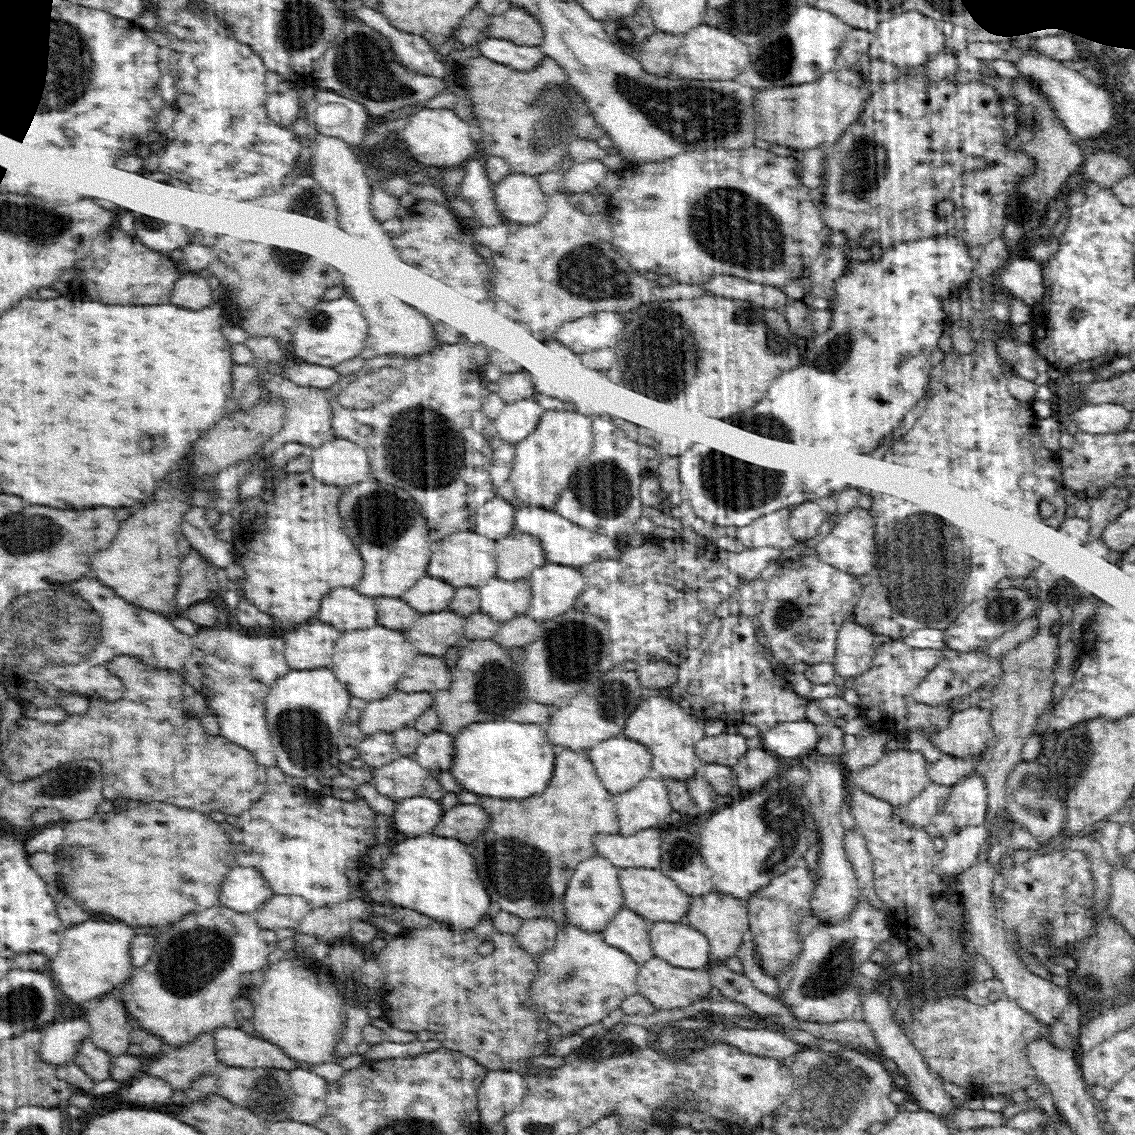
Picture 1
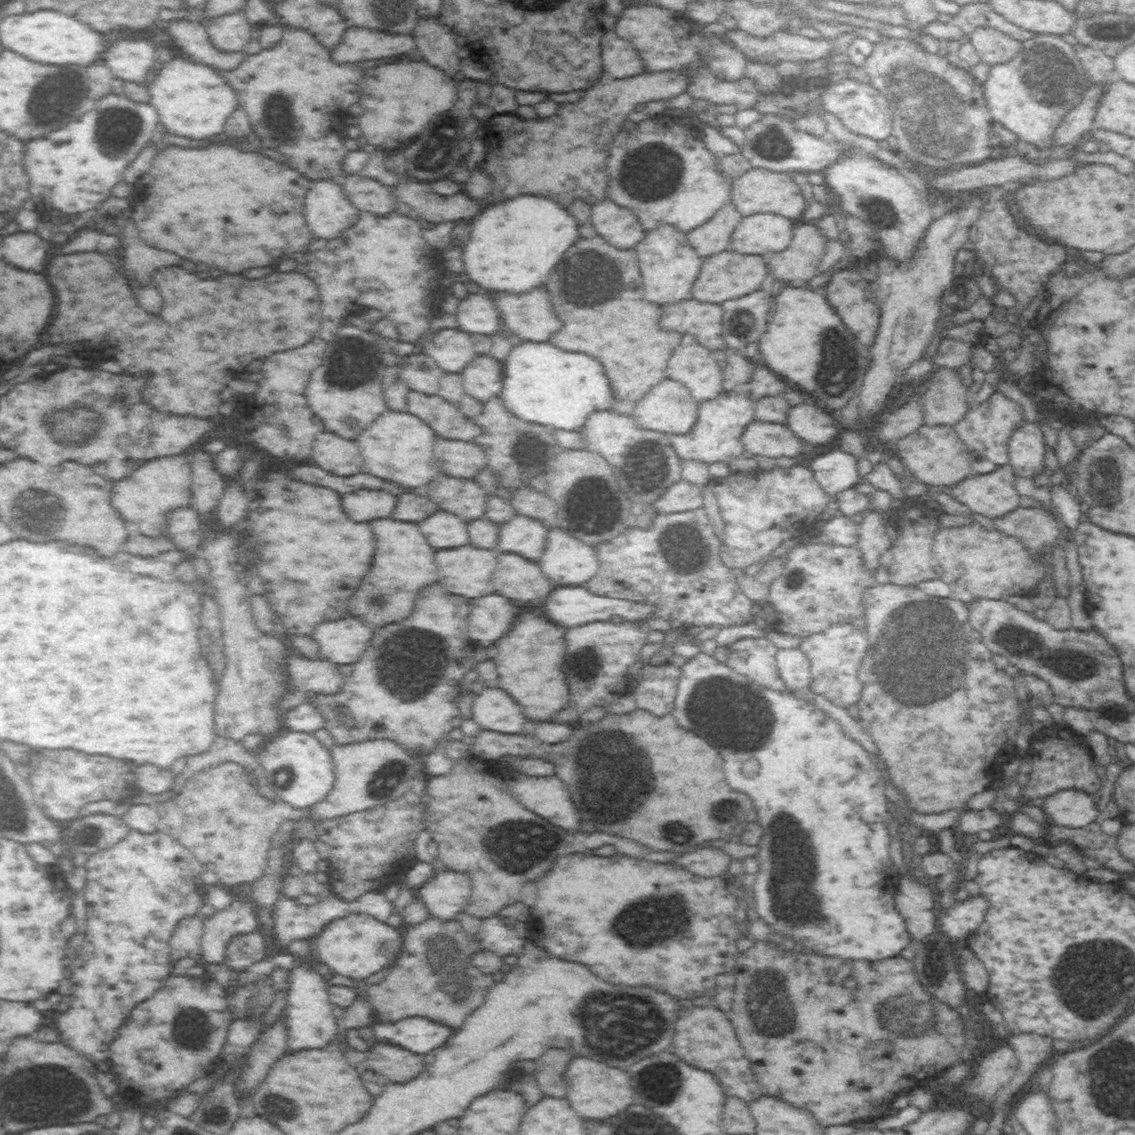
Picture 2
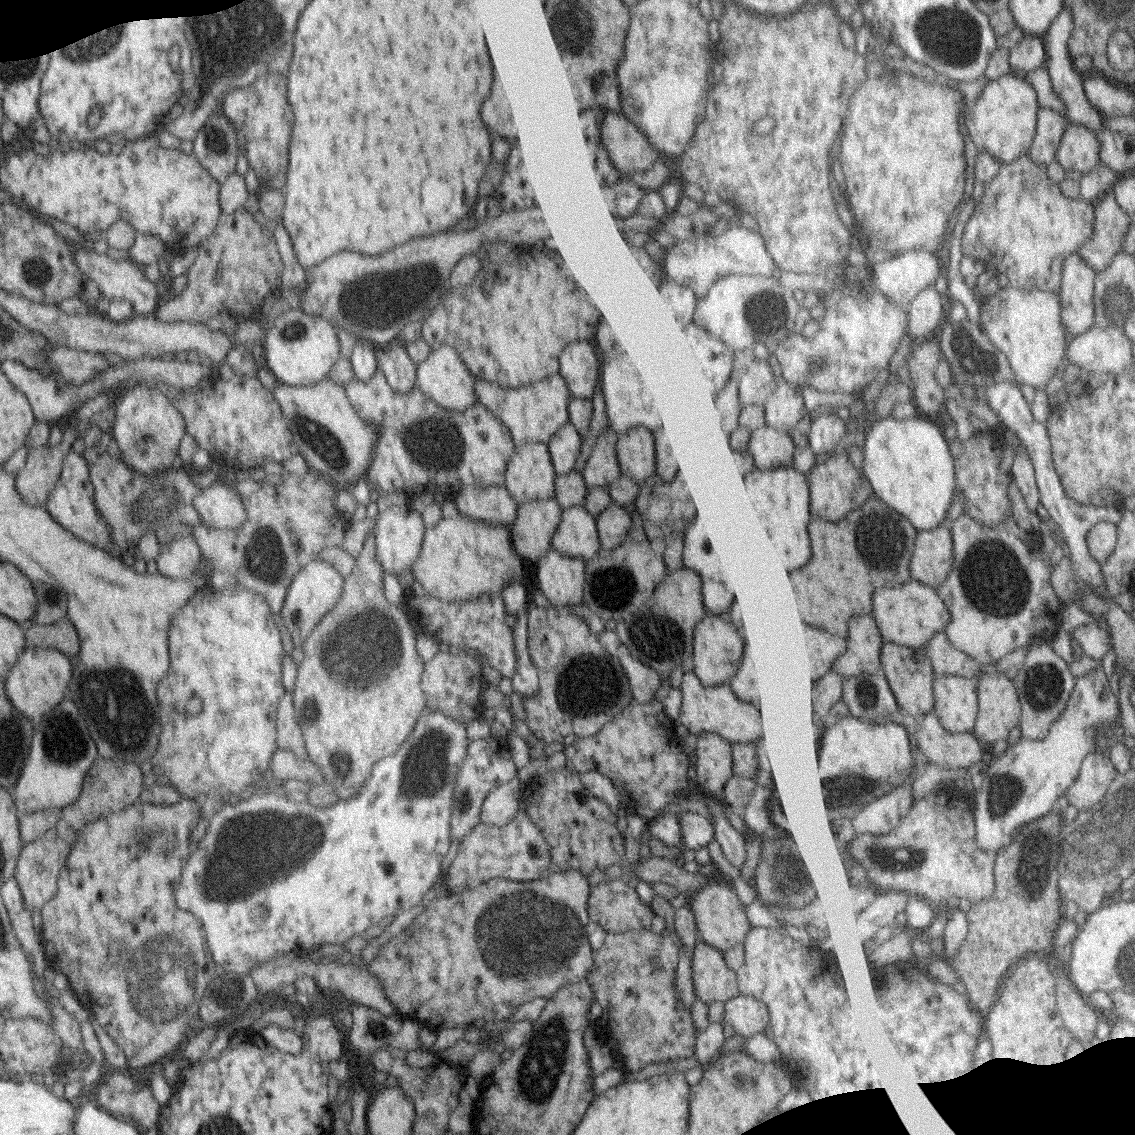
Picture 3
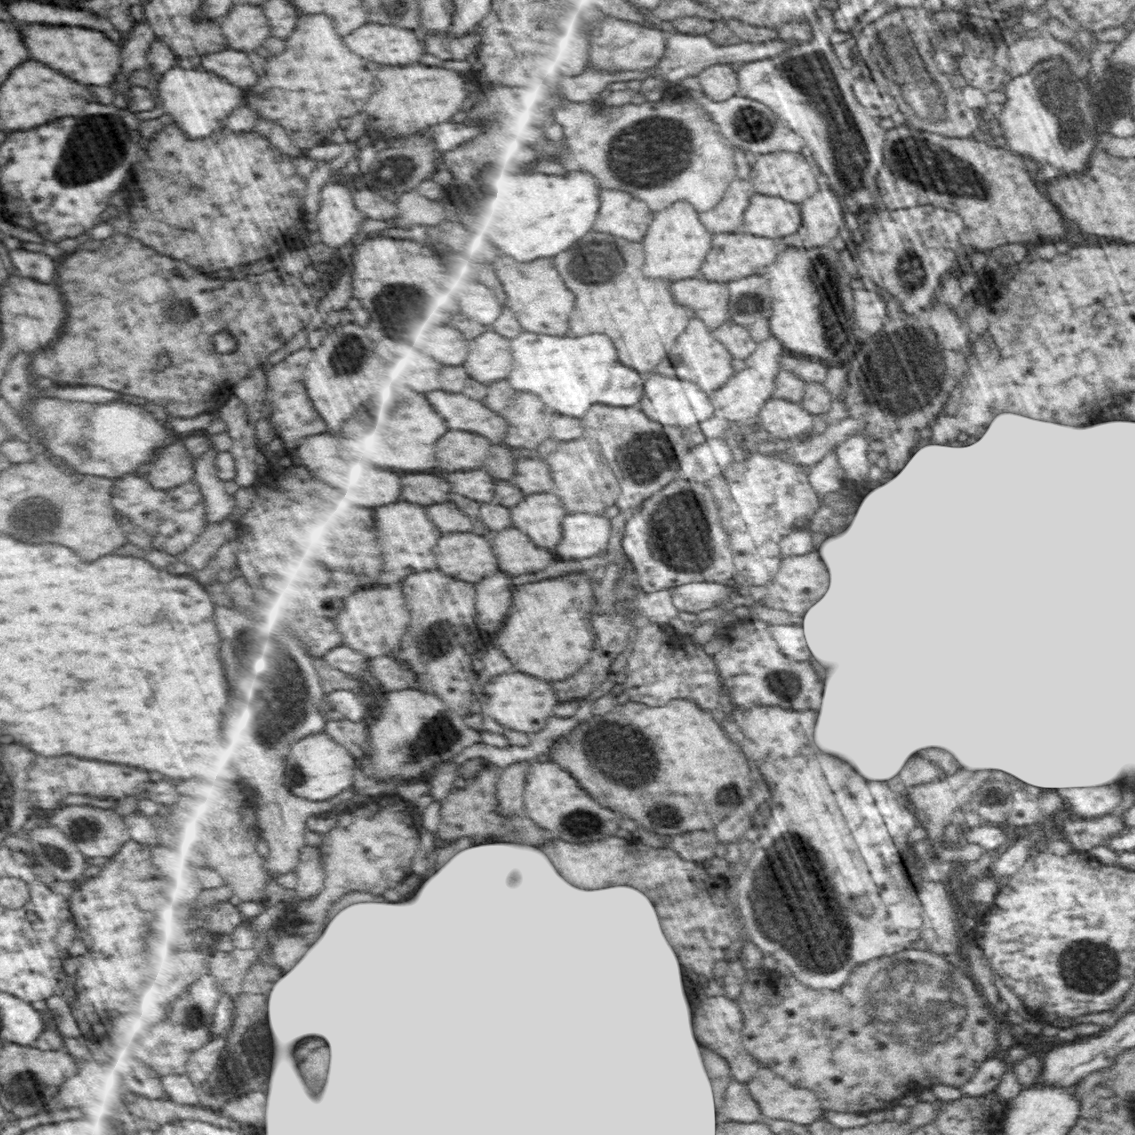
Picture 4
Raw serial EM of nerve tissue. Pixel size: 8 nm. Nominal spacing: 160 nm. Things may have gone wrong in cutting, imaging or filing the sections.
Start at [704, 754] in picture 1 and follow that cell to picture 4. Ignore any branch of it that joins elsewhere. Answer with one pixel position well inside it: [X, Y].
[780, 420]

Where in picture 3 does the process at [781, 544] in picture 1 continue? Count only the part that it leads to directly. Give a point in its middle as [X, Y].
[489, 764]

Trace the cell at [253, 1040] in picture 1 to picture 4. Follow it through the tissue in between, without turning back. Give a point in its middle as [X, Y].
[386, 46]

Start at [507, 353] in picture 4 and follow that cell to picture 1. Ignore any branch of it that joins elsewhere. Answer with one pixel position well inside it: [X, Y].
[436, 751]

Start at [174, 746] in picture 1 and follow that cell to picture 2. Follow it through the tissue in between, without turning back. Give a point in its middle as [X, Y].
[208, 331]

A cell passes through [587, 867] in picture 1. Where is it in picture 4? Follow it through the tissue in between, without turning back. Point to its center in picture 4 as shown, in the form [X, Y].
[677, 245]

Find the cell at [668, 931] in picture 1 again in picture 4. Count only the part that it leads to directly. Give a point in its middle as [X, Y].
[769, 217]

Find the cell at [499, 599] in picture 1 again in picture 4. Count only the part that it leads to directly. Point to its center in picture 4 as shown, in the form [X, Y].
[540, 518]

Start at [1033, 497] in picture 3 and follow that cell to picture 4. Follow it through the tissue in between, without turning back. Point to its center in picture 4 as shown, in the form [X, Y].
[666, 152]

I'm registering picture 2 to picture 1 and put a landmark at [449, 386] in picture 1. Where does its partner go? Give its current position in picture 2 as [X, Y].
[418, 736]

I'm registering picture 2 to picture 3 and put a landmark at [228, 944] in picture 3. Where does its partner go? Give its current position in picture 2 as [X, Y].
[884, 940]

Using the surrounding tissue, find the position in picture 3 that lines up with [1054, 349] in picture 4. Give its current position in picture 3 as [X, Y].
[843, 1016]

